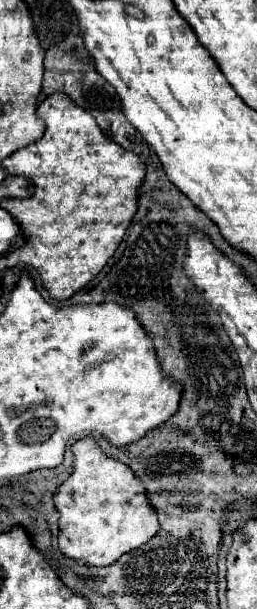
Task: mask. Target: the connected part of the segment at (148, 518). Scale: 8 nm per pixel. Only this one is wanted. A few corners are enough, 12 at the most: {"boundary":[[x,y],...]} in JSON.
{"boundary":[[75,441],[53,495],[59,549],[107,567],[159,521],[143,483]]}

